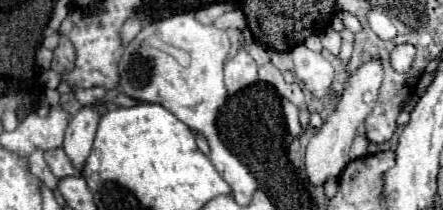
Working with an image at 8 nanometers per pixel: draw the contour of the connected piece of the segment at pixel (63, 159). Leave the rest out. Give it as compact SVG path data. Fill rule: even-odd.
M52 149L52 151L44 151L44 159L50 167L50 171L60 179L60 177L68 177L68 175L80 175L80 171L76 171L70 163L70 159L66 157L66 153L62 149Z

